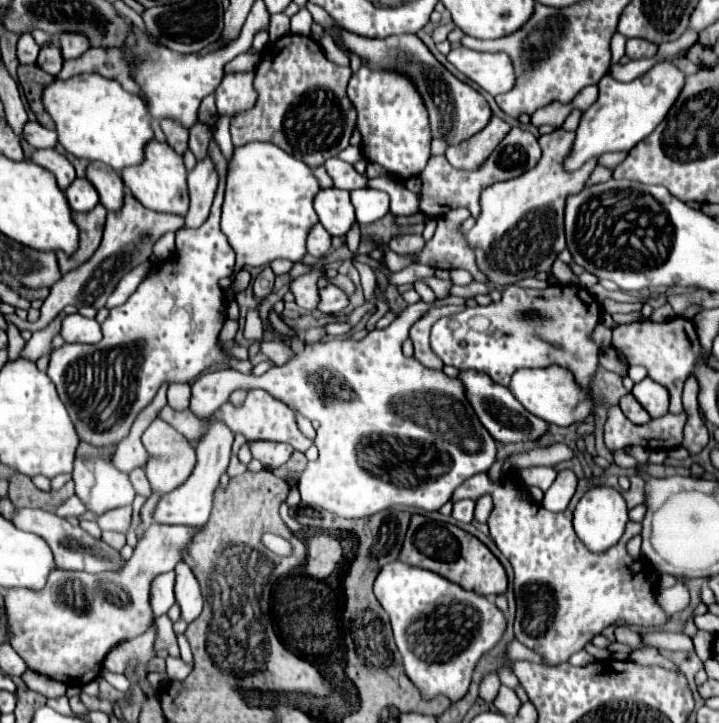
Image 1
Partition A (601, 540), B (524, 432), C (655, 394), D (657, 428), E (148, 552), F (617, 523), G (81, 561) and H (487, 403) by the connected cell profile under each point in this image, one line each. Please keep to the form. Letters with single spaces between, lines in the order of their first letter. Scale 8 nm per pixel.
A F
B H
C
D
E
G

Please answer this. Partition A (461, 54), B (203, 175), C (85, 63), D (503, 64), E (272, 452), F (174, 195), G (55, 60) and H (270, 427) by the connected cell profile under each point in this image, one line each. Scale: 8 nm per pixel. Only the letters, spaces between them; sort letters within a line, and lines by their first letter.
A D
B
C
E
F
G
H

